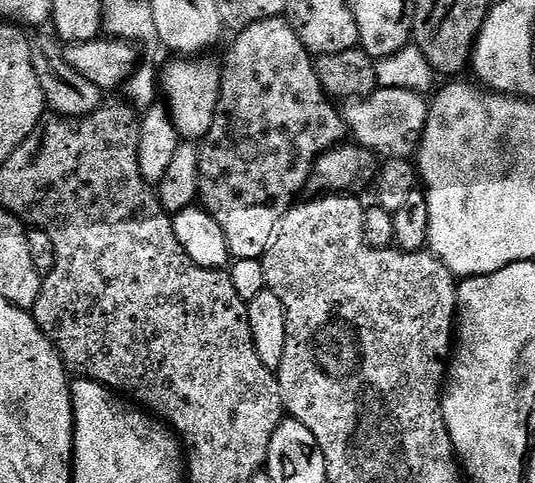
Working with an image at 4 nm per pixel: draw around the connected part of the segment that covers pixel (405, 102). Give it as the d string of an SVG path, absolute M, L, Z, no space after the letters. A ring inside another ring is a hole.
M378 86L365 99L346 102L343 118L352 142L358 147L366 147L382 160L408 160L421 142L421 134L429 116L429 103L419 92L417 89Z

